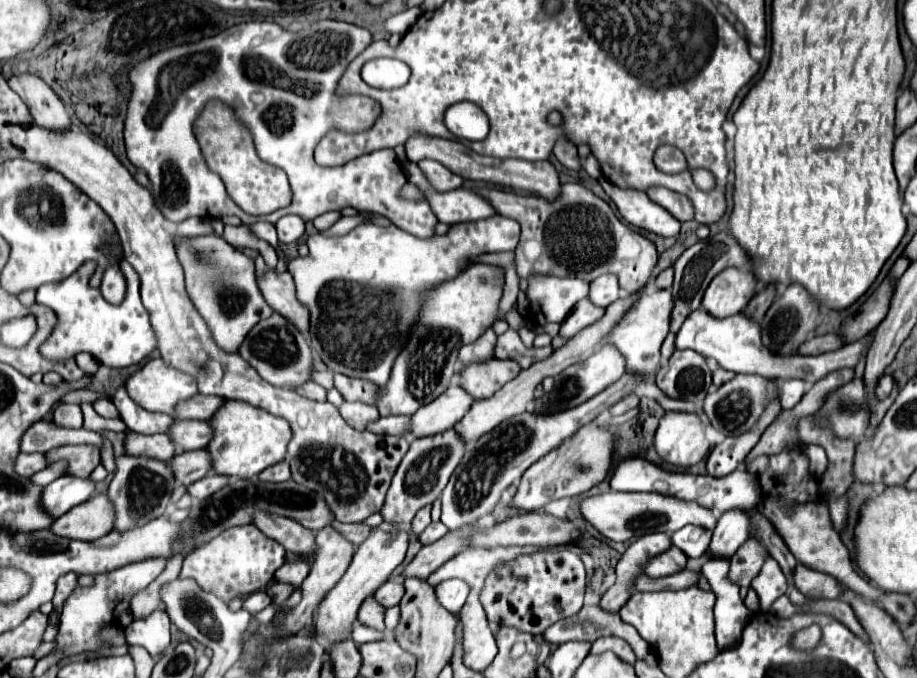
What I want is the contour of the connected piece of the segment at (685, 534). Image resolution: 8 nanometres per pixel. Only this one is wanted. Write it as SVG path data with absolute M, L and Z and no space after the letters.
M687 525L681 531L671 535L675 547L679 547L687 557L701 557L709 547L711 531L695 525Z

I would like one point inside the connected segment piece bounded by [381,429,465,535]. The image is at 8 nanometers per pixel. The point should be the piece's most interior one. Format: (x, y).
(424, 472)

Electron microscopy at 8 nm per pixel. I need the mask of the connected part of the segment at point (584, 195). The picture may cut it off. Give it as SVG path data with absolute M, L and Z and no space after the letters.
M565 183L561 199L553 203L545 203L545 199L537 195L517 195L513 191L501 191L501 189L479 189L477 193L489 201L495 213L503 217L511 217L521 225L521 241L515 249L515 269L519 277L525 279L531 273L545 273L545 275L579 277L585 281L593 281L599 275L613 273L619 277L621 289L627 291L627 295L639 293L653 281L653 269L659 259L655 243L651 243L637 231L623 225L613 213L613 209L603 199L599 199L595 193L585 189L581 183Z

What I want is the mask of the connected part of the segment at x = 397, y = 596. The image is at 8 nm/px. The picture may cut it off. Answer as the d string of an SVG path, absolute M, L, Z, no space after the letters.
M387 579L373 595L383 607L393 607L393 605L399 605L399 601L403 599L403 593L405 593L403 583Z

